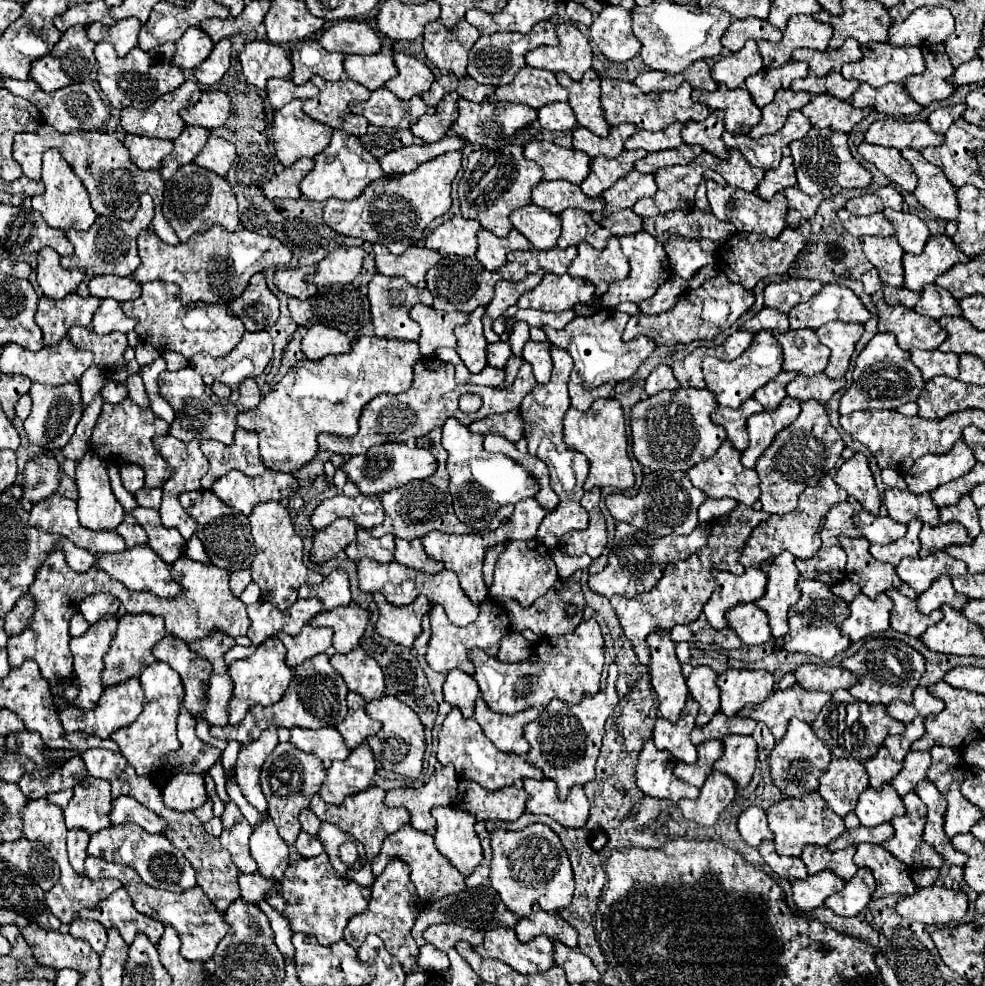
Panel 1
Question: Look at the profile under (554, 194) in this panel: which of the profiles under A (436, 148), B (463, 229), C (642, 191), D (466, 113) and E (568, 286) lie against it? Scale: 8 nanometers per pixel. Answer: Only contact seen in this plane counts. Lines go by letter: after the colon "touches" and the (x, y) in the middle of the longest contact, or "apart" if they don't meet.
A: apart
B: apart
C: touches (603, 207)
D: apart
E: apart

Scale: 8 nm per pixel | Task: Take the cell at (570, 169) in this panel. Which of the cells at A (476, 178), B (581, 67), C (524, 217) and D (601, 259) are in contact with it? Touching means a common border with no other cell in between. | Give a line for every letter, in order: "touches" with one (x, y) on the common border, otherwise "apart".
A: touches (534, 161)
B: apart
C: apart
D: apart

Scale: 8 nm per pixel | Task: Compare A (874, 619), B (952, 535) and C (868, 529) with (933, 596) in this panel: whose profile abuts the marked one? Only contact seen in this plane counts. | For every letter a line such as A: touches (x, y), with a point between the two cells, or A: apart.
A: apart
B: apart
C: apart

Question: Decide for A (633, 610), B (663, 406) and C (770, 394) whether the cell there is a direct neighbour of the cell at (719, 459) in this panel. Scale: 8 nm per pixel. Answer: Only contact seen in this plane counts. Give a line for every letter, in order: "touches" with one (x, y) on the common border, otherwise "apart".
A: touches (744, 504)
B: touches (708, 456)
C: apart

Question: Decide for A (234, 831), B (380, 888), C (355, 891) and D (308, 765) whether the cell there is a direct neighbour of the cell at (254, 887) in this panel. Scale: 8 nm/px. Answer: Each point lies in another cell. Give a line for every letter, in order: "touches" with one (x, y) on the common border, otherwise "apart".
A: touches (247, 873)
B: apart
C: touches (269, 891)
D: apart

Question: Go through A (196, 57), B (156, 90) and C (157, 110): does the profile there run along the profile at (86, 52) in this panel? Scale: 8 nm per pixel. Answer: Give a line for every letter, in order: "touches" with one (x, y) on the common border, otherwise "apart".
A: apart
B: touches (94, 57)
C: apart

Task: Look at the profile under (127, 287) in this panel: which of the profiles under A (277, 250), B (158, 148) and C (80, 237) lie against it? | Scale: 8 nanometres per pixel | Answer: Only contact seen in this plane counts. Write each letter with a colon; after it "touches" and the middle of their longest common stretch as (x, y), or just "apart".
A: touches (136, 281)
B: apart
C: touches (114, 274)

